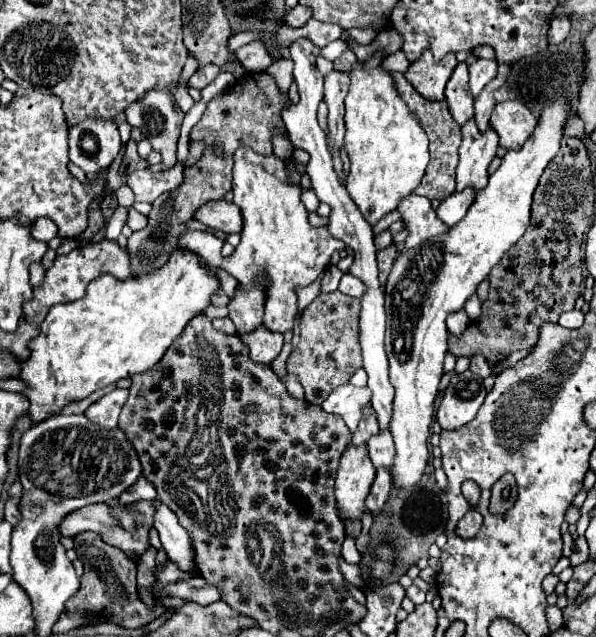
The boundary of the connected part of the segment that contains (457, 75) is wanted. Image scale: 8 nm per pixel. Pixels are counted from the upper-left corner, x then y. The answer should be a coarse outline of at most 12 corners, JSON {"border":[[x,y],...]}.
{"border":[[467,64],[453,70],[445,88],[449,112],[459,126],[473,118]]}

